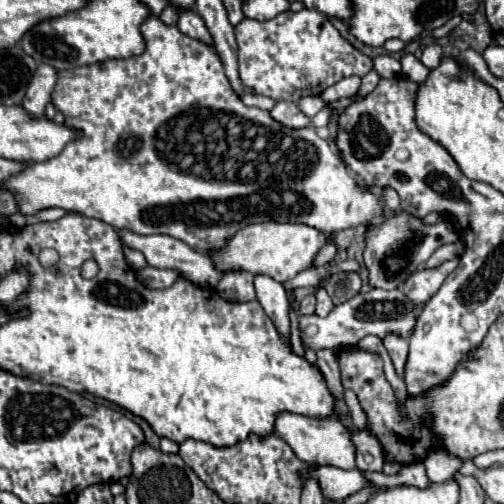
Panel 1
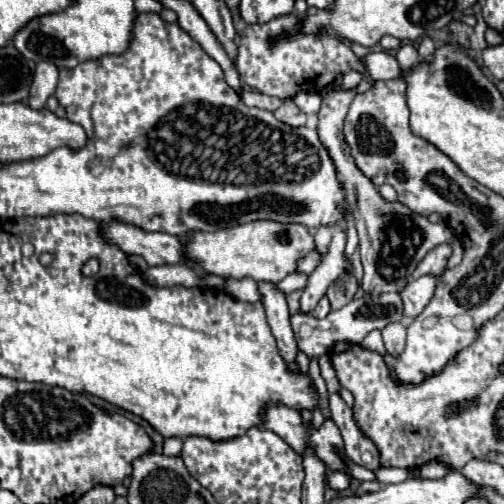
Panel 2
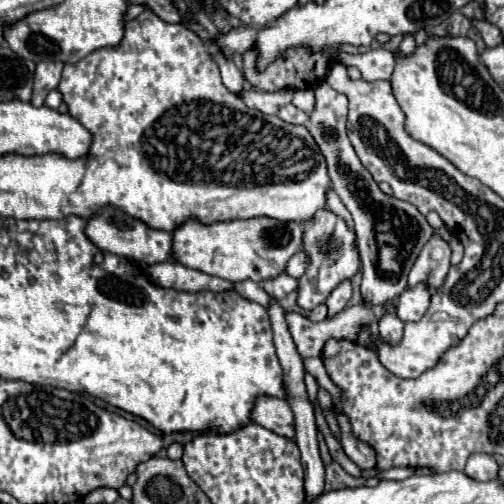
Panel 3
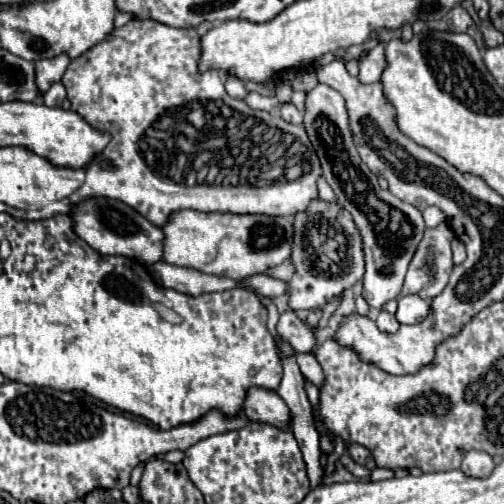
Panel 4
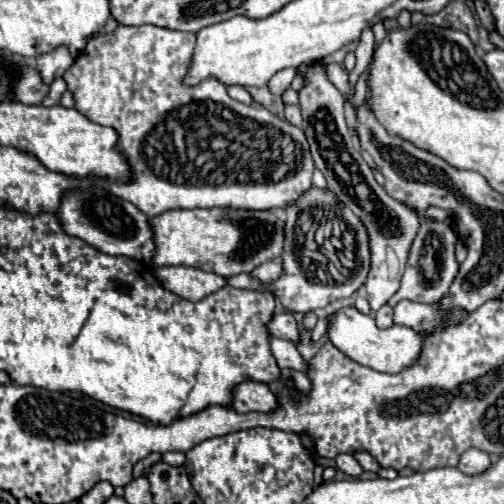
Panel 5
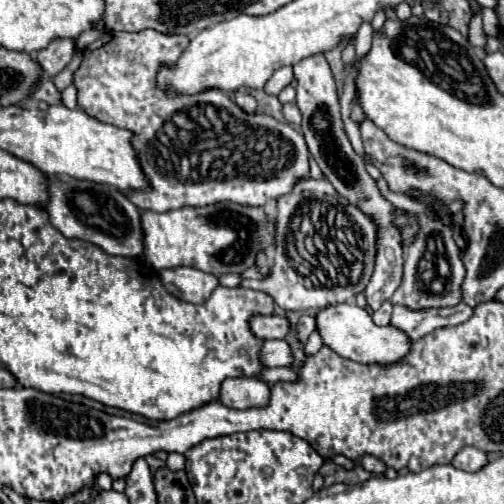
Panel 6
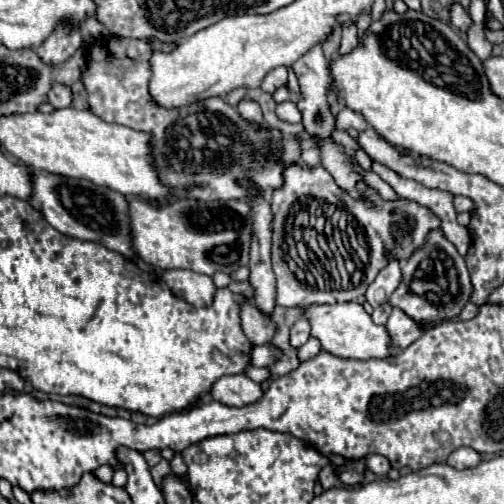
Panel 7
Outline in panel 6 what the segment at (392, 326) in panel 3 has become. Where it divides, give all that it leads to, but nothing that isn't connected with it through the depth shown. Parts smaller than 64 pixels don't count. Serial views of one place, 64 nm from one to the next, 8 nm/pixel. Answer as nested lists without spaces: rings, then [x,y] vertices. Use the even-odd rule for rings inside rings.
[[[384,302],[384,304],[372,314],[372,318],[374,318],[374,322],[376,322],[378,326],[388,326],[388,324],[390,324],[390,316],[392,316],[392,304],[390,304],[390,302]]]

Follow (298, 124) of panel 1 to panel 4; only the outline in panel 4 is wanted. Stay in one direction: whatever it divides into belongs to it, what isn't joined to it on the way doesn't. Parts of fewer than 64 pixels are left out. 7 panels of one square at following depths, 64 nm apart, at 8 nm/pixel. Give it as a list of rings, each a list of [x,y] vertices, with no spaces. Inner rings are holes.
[[[284,104],[280,110],[280,116],[292,124],[302,124],[302,120],[304,120],[304,114],[294,104]]]

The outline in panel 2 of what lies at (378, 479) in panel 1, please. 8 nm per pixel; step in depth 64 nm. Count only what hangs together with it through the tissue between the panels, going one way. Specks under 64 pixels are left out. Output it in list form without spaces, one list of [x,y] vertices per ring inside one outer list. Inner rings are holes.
[[[344,458],[346,460],[346,466],[348,466],[348,470],[350,470],[350,474],[356,478],[356,480],[378,480],[376,478],[376,474],[374,472],[370,472],[368,468],[364,468],[364,466],[356,466],[356,464],[352,464],[348,458]]]

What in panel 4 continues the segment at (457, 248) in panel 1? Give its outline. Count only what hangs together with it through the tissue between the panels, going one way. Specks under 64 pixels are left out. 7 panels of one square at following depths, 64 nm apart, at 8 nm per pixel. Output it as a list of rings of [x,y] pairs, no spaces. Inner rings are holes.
[[[442,222],[438,228],[426,230],[424,240],[410,262],[402,296],[418,294],[422,298],[434,298],[444,290],[454,266],[450,242],[452,230],[446,222]]]

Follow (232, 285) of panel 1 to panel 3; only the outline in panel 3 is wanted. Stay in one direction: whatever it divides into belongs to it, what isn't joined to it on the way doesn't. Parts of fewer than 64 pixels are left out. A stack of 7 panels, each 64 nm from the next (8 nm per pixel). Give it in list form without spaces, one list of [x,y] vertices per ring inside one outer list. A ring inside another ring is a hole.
[[[244,280],[240,284],[234,284],[234,290],[244,296],[246,300],[252,300],[252,302],[258,302],[262,304],[264,308],[268,308],[268,302],[270,302],[270,296],[260,288],[260,284],[252,282],[252,280]]]

